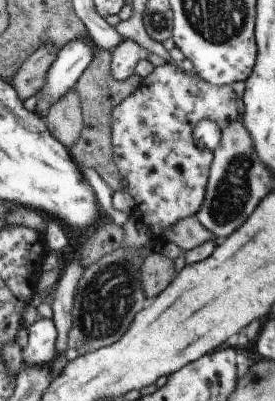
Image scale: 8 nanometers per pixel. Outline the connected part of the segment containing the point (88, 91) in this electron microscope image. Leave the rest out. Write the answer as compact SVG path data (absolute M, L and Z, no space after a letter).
M95 44L90 45L90 64L86 67L79 80L79 84L73 89L76 91L80 101L82 130L74 145L68 152L74 164L77 167L92 167L102 181L111 191L123 189L121 177L118 175L111 157L111 145L109 137L109 118L110 111L123 101L128 95L131 95L135 88L135 79L124 81L114 81L110 77L109 64L111 61L110 52L98 48Z

